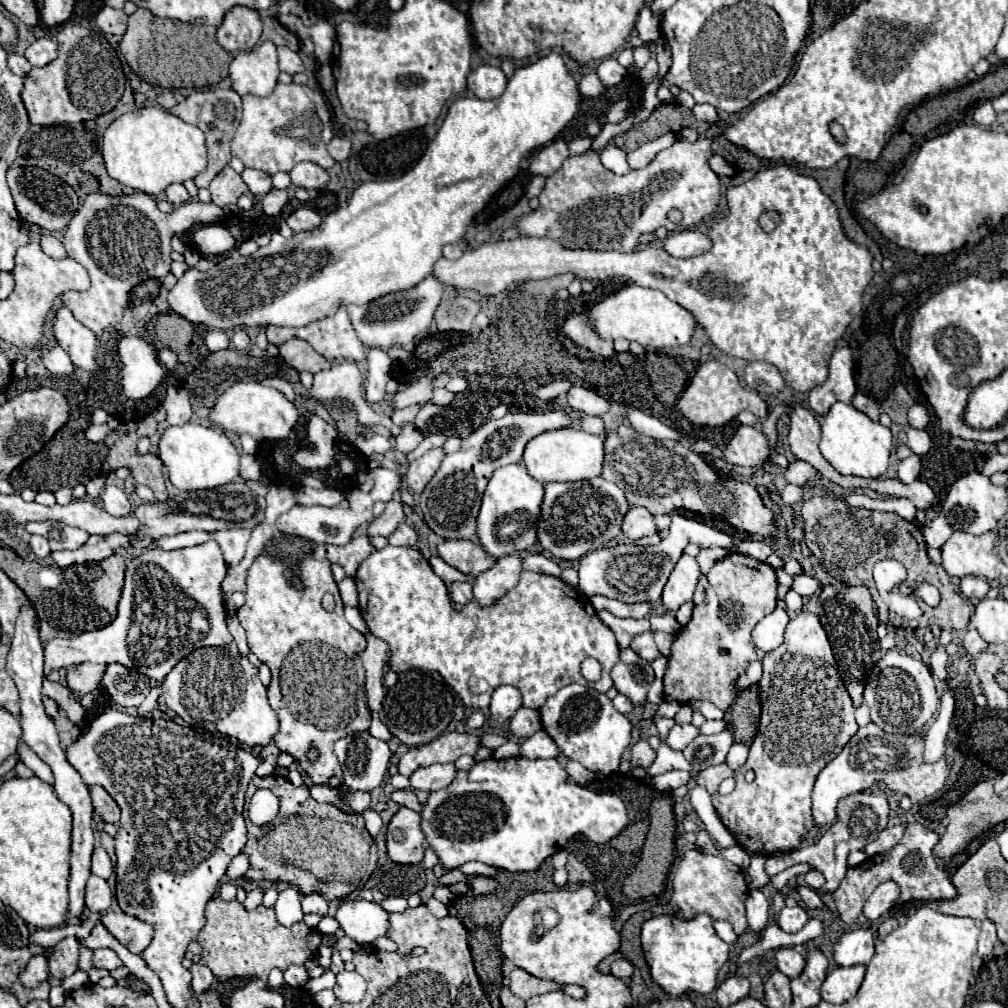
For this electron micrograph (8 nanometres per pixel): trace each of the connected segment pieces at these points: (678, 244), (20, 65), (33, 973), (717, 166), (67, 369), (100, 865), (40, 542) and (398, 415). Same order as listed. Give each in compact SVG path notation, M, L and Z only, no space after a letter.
M685 229L679 233L671 233L665 239L665 251L669 251L673 257L693 257L703 255L711 249L711 239L703 231Z
M11 53L11 55L9 55L9 69L11 69L15 75L27 75L27 73L31 71L31 63L29 63L23 55Z
M45 953L33 955L33 959L27 963L25 971L21 973L21 983L23 983L27 989L35 989L39 983L47 981L47 975L49 975L49 967L47 967L47 957L45 957Z
M713 155L713 157L711 157L711 169L713 169L717 175L725 177L725 179L731 179L731 177L735 175L735 169L733 169L723 157L719 157L719 155Z
M55 345L55 347L41 347L41 351L43 351L43 363L53 375L71 375L75 371L73 361L63 351L63 347L59 347L59 345Z
M97 847L93 851L93 867L91 867L91 873L97 875L97 877L103 877L103 879L109 879L111 873L113 873L113 863L107 855L107 851L103 847Z
M31 535L31 541L29 541L33 553L39 557L39 559L45 559L51 551L49 551L49 543L45 537L39 537L39 535Z
M417 403L417 405L409 405L409 407L405 407L405 409L395 411L395 413L391 415L391 419L393 419L397 425L403 425L403 423L407 423L407 421L413 421L413 419L416 418L419 409L421 409L419 403Z

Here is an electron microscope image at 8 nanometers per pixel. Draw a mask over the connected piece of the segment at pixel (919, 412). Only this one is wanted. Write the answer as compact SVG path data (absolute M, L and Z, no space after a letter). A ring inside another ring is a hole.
M915 403L909 409L909 425L915 429L925 429L929 423L931 423L931 415L929 415L927 407L921 403Z

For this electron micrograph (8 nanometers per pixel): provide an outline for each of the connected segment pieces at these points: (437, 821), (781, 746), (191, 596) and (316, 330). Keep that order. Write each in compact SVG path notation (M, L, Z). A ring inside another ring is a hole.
M511 757L511 759L485 759L485 761L479 761L475 763L469 771L457 771L453 783L445 789L439 789L439 791L433 791L429 793L427 801L423 803L423 811L421 811L421 827L425 831L425 837L427 837L427 843L435 849L435 853L439 855L439 863L443 867L459 867L467 861L481 861L485 865L491 865L495 869L505 869L505 871L511 871L511 873L531 873L531 871L537 871L541 867L541 863L555 855L557 851L561 851L565 847L565 843L577 835L577 833L583 833L587 839L591 839L593 843L609 843L613 837L617 837L629 823L629 817L627 817L627 809L625 809L625 803L613 795L613 793L595 793L587 787L581 787L577 785L575 781L569 779L567 771L559 765L557 759L525 759L525 757Z
M801 611L791 619L783 645L763 657L759 699L759 731L741 771L729 771L721 763L701 771L695 781L709 789L723 825L745 851L771 855L799 847L801 837L813 827L811 791L815 777L857 733L855 707L837 671L829 637L815 613ZM749 769L755 771L753 783L745 781ZM727 777L735 777L737 787L729 795L719 795L719 785Z
M201 543L175 551L155 547L139 557L133 557L125 571L125 585L115 621L101 631L85 631L73 639L49 641L49 645L45 645L45 673L61 667L67 669L83 661L99 665L121 663L141 671L149 679L163 681L165 675L193 649L209 645L227 647L233 637L225 623L227 613L221 595L225 573L227 563L217 543ZM169 627L179 627L183 633L197 635L169 635Z
M339 307L335 315L331 315L329 319L321 319L317 323L309 323L305 327L299 327L299 329L289 329L289 327L267 327L267 341L273 343L273 345L283 345L285 341L297 337L297 339L303 339L307 341L319 355L323 355L325 359L349 359L349 361L365 361L367 359L367 351L363 347L363 343L357 339L355 331L353 331L353 325L349 321L349 315L347 315L347 307Z

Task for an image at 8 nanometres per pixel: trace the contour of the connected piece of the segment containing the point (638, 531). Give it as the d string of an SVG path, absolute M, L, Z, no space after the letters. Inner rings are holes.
M631 507L629 515L625 515L623 533L629 539L641 539L657 535L657 527L653 523L653 515L645 507Z

